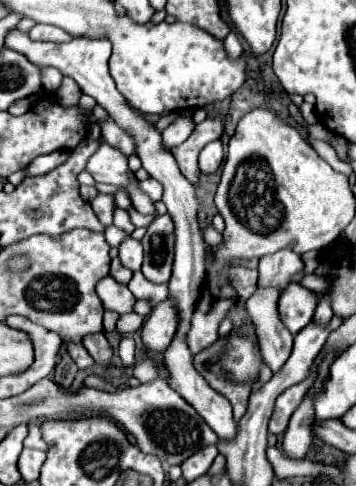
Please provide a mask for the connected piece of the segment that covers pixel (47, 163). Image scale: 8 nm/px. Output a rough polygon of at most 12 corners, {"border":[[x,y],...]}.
{"border":[[70,151],[40,155],[26,167],[26,175],[46,175],[64,163]]}

